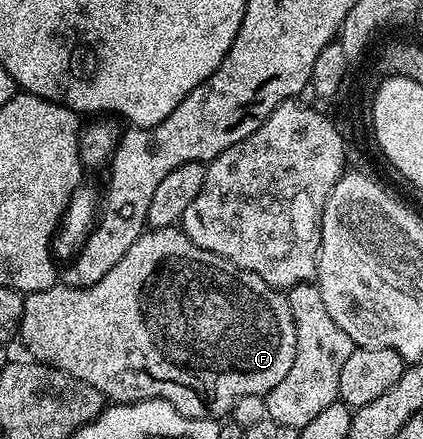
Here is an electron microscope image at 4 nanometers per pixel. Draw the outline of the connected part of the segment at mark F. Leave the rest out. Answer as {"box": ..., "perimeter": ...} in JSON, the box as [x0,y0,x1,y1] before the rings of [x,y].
{"box":[18,226,296,421],"perimeter":[[[176,226],[143,232],[138,242],[134,242],[134,246],[130,246],[130,250],[122,254],[122,262],[118,262],[118,266],[108,271],[99,282],[94,282],[94,286],[71,288],[66,283],[58,282],[53,288],[27,293],[24,296],[24,313],[20,319],[18,336],[19,339],[24,339],[29,352],[27,355],[33,361],[46,364],[49,368],[57,368],[60,372],[69,372],[82,382],[90,382],[90,386],[94,386],[94,390],[102,390],[109,401],[133,404],[139,400],[165,400],[170,402],[170,406],[174,406],[174,410],[178,410],[178,414],[214,421],[219,421],[220,416],[227,417],[235,403],[244,395],[264,396],[274,390],[274,386],[278,386],[278,382],[286,378],[296,353],[296,327],[290,314],[287,295],[281,289],[271,288],[269,284],[262,282],[258,274],[242,270],[224,257],[206,251]]]}

